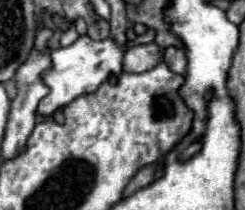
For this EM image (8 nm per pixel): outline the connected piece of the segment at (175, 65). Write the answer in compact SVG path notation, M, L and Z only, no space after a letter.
M168 47L166 53L164 53L164 59L166 59L168 67L174 73L180 73L180 75L186 73L186 53L184 53L184 49L180 49L180 47Z

